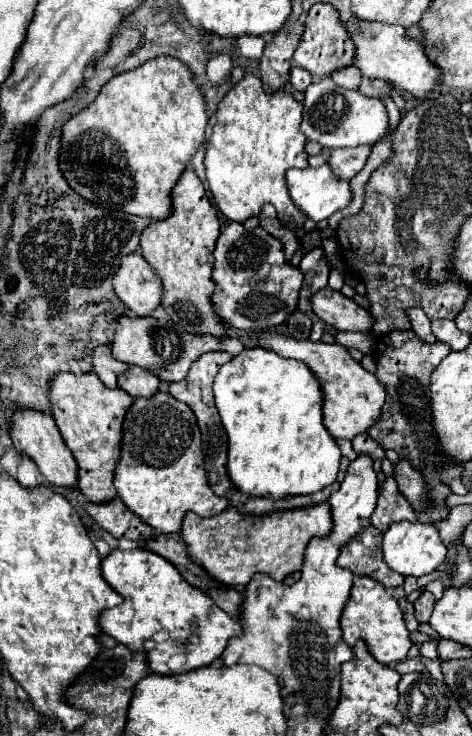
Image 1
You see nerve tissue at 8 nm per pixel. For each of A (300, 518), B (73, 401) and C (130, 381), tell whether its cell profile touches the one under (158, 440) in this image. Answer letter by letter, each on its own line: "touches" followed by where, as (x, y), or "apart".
A: touches (200, 516)
B: touches (120, 449)
C: touches (147, 397)

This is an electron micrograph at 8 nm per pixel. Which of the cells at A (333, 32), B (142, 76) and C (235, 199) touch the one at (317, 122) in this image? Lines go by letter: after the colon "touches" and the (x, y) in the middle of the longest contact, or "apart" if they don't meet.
A: touches (322, 77)
B: apart
C: touches (300, 123)

